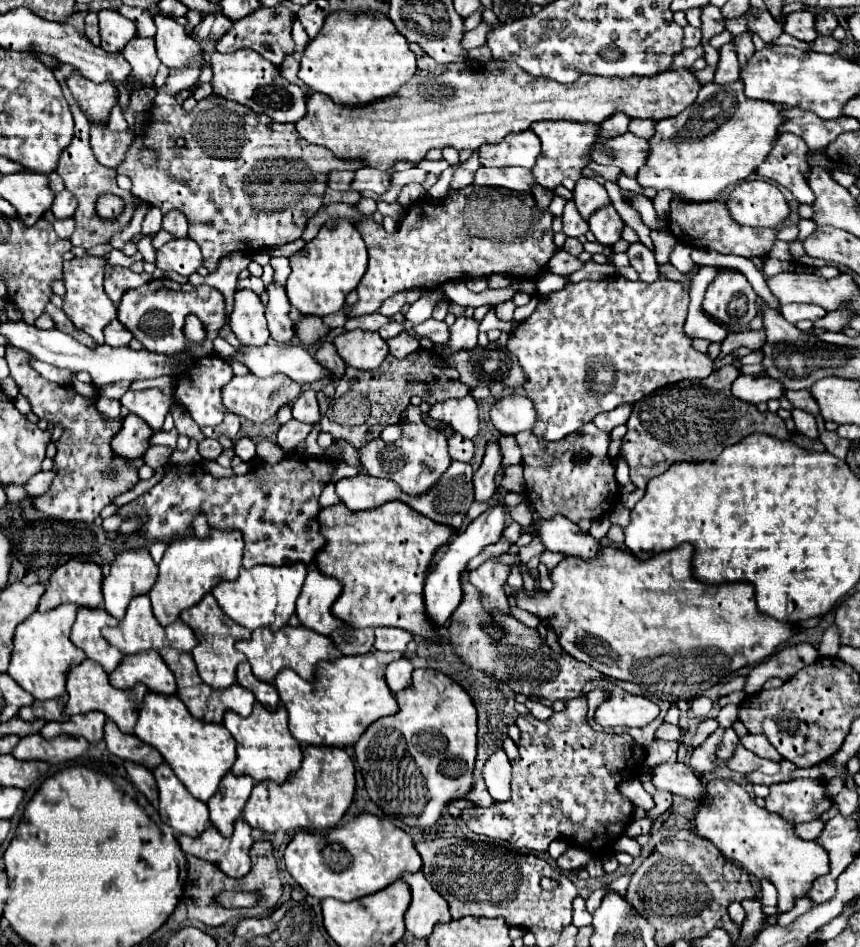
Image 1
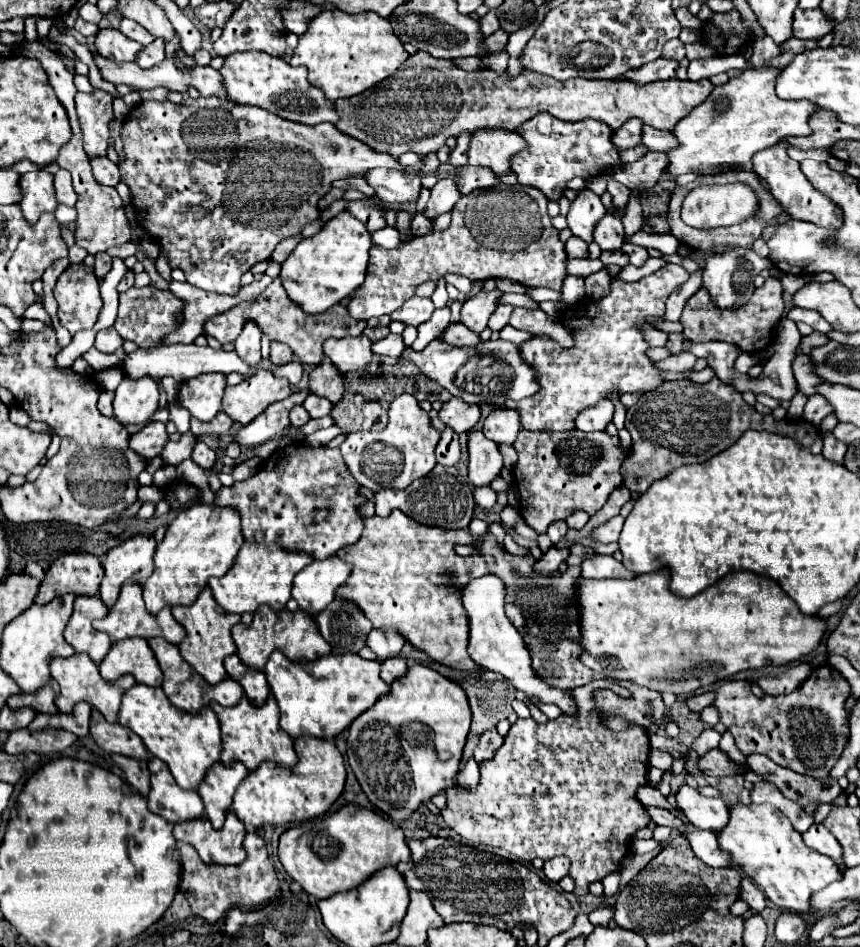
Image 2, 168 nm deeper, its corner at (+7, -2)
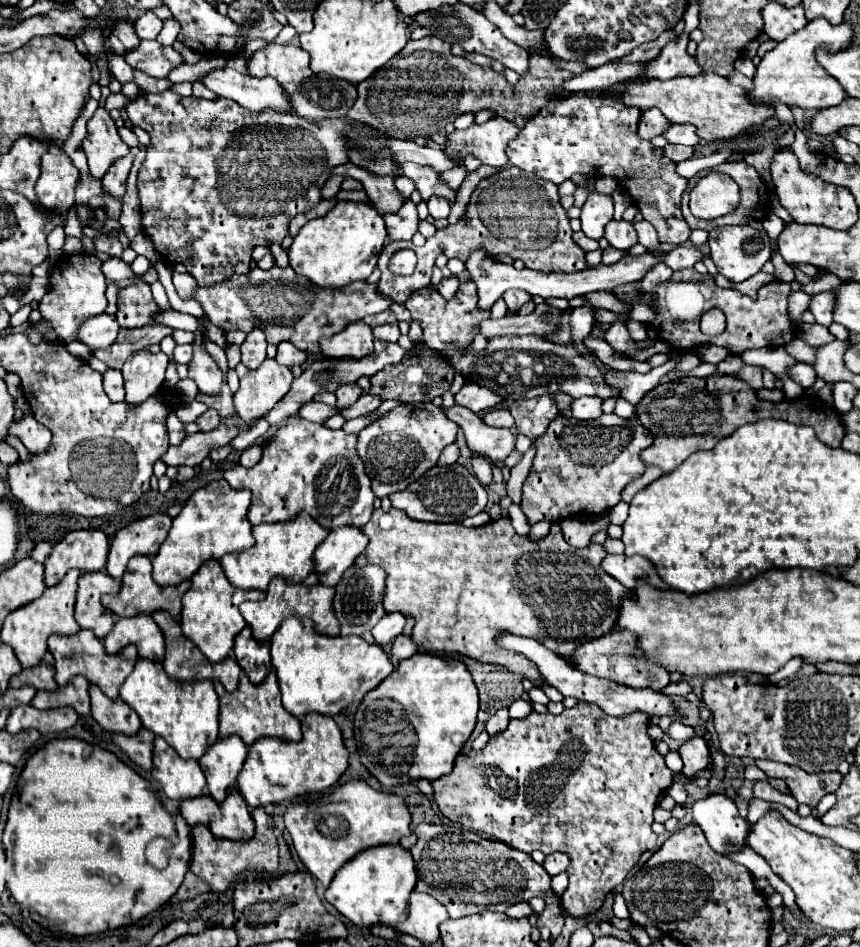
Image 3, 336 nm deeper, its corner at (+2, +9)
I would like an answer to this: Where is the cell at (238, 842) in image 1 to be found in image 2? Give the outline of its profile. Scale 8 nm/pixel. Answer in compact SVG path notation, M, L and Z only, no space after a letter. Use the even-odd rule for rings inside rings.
M231 810L219 830L215 830L207 818L197 818L175 824L173 834L177 840L191 844L207 864L241 864L245 860L245 826Z

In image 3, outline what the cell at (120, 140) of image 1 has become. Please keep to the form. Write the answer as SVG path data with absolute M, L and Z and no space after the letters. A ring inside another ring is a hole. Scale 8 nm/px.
M130 152L126 157L122 157L122 161L116 161L106 175L102 177L102 187L112 195L112 197L122 197L126 191L126 179L130 173L130 167L133 165L135 156Z

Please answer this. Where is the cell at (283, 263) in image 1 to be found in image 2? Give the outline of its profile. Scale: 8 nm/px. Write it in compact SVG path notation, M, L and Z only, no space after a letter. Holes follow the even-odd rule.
M275 278L253 302L241 302L237 306L233 306L227 312L215 314L205 322L205 332L213 338L217 338L221 344L225 342L235 342L237 336L241 334L241 328L245 322L255 322L263 334L269 340L275 342L289 342L291 340L291 350L293 354L303 362L303 364L311 364L311 366L319 366L323 362L323 342L327 338L345 338L349 334L361 334L367 326L365 320L355 320L349 316L347 306L335 304L333 308L329 308L329 312L321 312L321 314L305 314L301 306L293 304L289 299L281 278Z

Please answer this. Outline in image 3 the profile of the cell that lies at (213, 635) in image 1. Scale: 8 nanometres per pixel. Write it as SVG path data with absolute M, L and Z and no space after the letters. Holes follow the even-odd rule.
M208 561L206 565L202 565L202 569L198 569L198 573L194 573L194 577L190 577L190 589L182 597L182 633L190 641L194 641L194 645L206 655L206 659L210 659L212 663L224 661L232 653L236 633L246 627L238 605L242 601L260 601L262 597L264 591L234 589L228 583L220 563Z

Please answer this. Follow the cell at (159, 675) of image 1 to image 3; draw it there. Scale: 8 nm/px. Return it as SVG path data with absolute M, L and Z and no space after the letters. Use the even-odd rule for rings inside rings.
M152 617L118 619L114 629L106 635L106 653L120 653L126 645L136 645L138 655L160 663L164 657L164 637Z

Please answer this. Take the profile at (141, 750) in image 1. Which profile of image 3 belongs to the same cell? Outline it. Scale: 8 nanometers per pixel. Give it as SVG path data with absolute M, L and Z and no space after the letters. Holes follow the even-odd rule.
M90 685L90 699L92 699L92 717L108 733L122 733L132 737L140 731L142 727L140 717L122 699L114 701L108 699L96 685Z

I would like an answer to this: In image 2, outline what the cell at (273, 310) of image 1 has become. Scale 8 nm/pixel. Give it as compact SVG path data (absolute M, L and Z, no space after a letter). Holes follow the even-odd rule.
M271 342L271 362L277 364L277 366L293 362L293 350L287 344Z

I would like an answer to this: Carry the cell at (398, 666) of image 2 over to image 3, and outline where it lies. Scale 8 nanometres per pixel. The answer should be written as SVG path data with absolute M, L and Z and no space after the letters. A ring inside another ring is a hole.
M398 635L398 639L392 645L392 653L390 653L392 657L390 659L394 665L398 665L402 659L412 657L416 651L418 651L418 645L412 643L412 639L408 635Z

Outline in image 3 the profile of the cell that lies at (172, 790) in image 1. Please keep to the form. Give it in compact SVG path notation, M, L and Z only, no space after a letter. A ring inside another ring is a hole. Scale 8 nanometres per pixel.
M162 737L154 741L152 777L162 785L168 799L192 799L206 791L206 779L198 761L182 759Z

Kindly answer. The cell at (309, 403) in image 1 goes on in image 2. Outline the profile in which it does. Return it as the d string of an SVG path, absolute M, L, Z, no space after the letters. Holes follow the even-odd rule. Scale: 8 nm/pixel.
M295 406L291 410L291 426L299 428L299 426L305 426L309 420L311 420L311 416L309 416L309 412L303 406Z

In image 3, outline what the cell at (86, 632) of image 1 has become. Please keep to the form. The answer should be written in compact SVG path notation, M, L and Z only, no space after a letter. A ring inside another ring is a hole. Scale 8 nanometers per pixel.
M106 571L82 573L78 579L76 611L74 619L80 629L90 629L98 639L104 639L114 627L114 615L102 605L102 595L116 595L120 583L116 583Z

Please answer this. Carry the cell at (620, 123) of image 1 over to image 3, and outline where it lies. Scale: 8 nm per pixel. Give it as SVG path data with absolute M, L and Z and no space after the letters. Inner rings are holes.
M648 109L642 113L640 123L638 123L638 137L642 139L652 139L656 135L662 135L664 129L670 125L670 121L662 115L658 109Z

